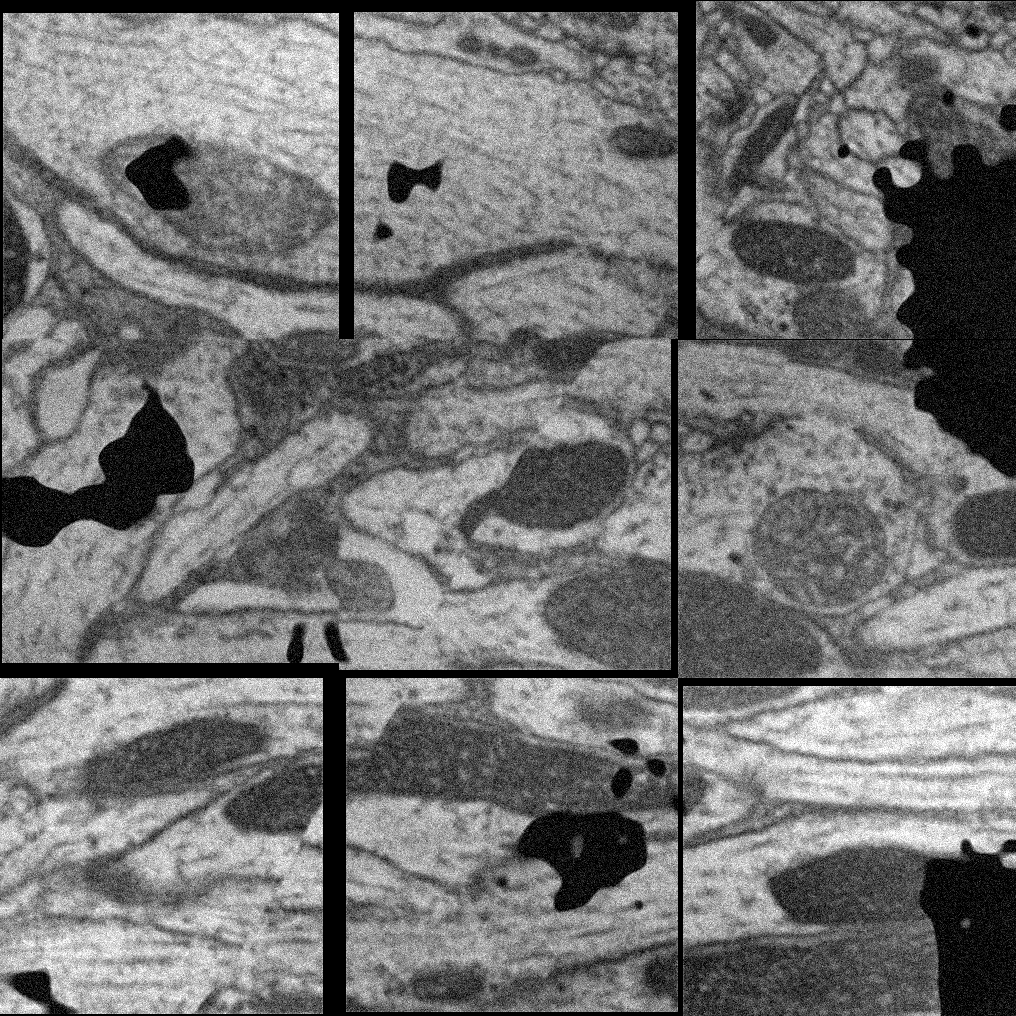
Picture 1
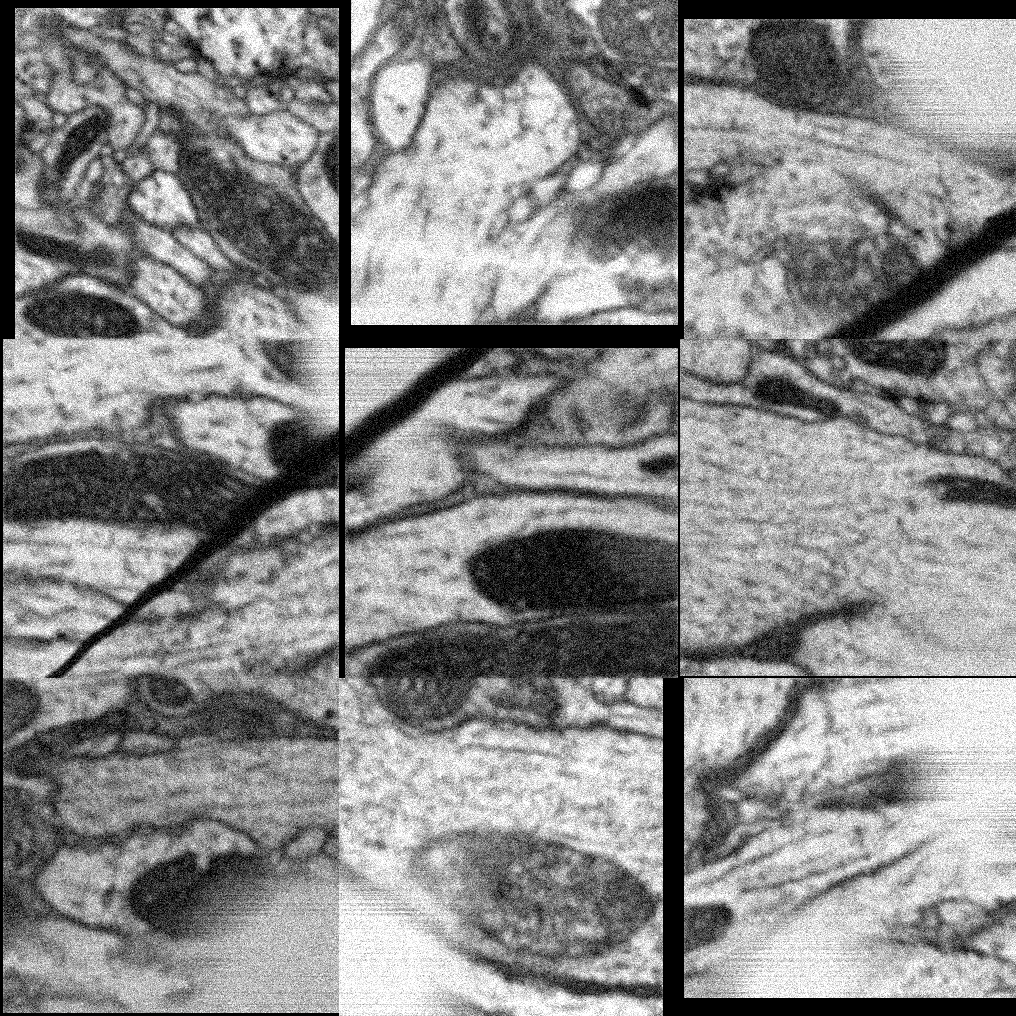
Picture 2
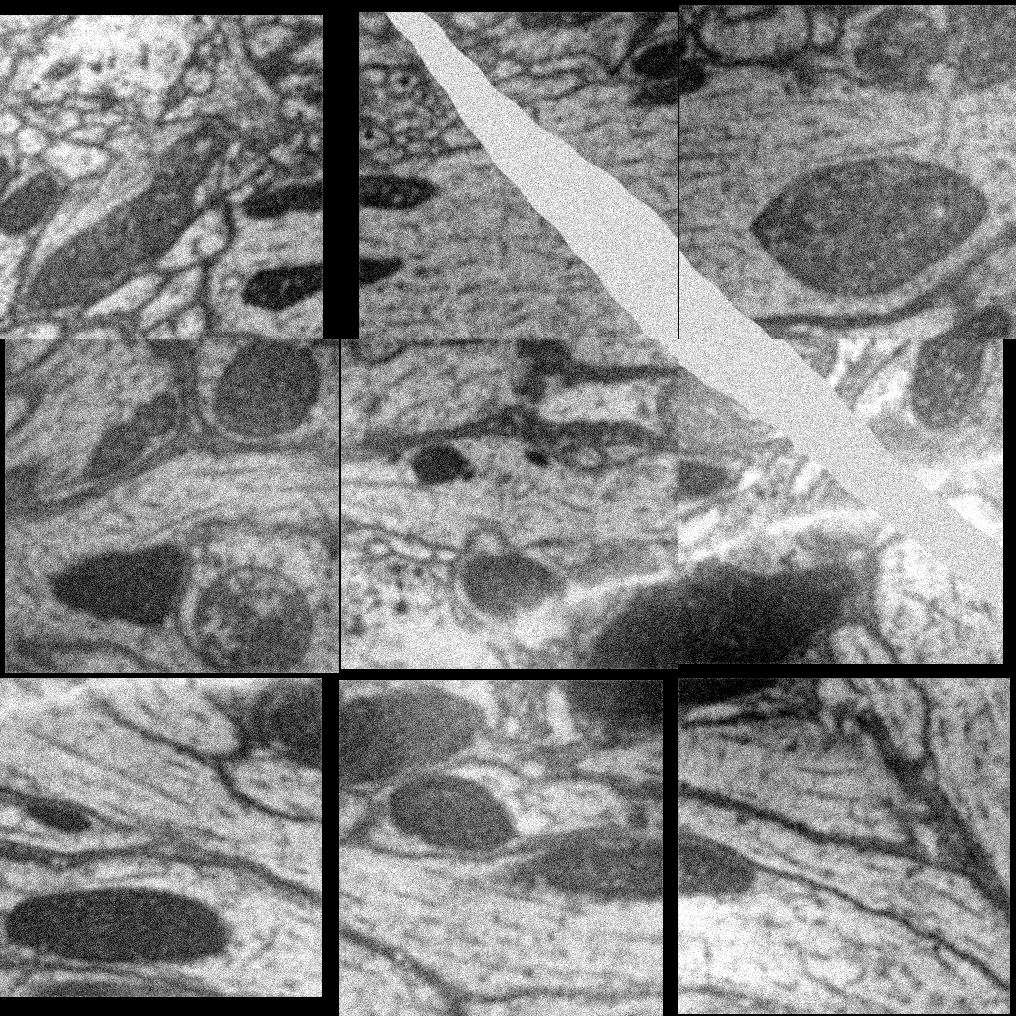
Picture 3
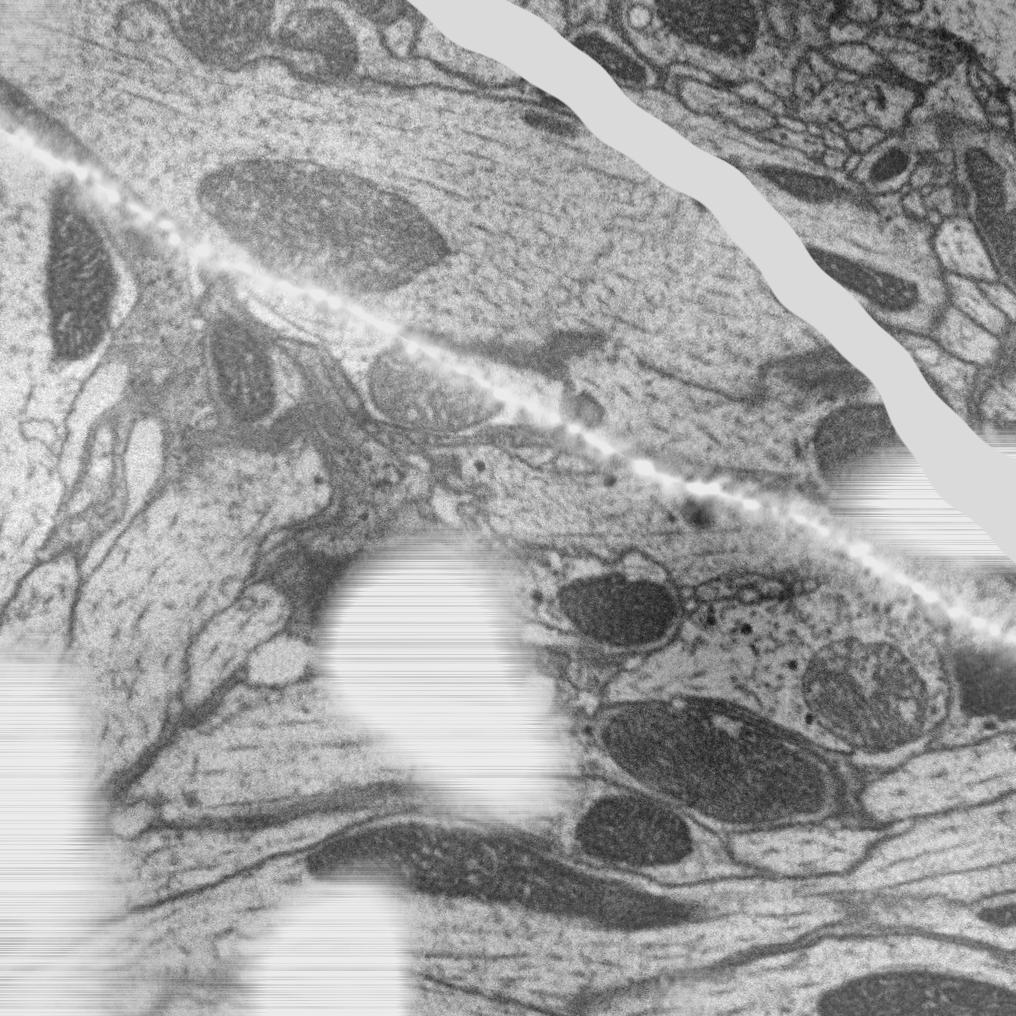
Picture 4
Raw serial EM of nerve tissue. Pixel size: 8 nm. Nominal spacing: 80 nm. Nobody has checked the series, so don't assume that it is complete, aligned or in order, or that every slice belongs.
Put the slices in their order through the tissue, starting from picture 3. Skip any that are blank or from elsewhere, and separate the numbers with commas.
3, 4, 2, 1

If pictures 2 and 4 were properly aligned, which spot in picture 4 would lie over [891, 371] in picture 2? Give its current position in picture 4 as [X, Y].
[701, 50]

